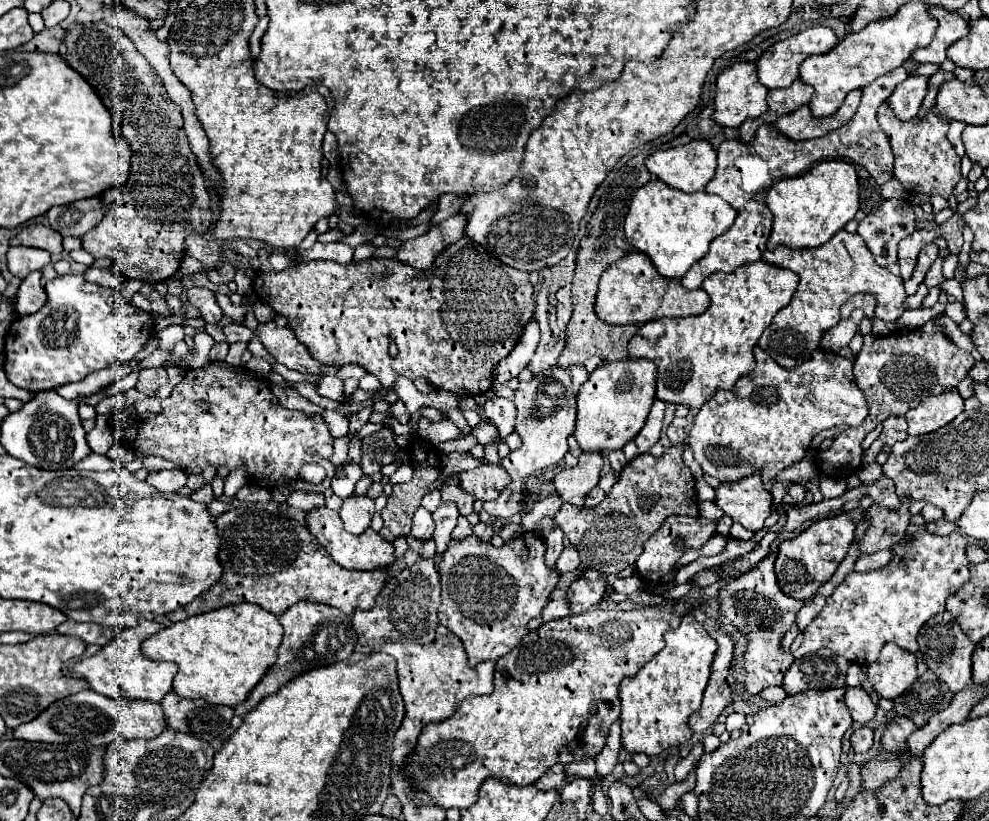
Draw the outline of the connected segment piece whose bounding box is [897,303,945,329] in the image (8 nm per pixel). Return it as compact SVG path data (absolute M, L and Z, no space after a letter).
M935 303L933 307L919 307L919 309L913 309L913 311L907 309L901 315L901 319L897 321L897 327L901 327L901 329L917 329L917 327L923 327L925 323L929 323L933 317L937 317L944 310L945 305L941 305L941 303Z

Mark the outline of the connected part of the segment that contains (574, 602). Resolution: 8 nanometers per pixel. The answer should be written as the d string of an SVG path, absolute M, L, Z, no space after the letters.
M585 577L575 579L569 587L569 601L571 601L571 613L583 613L589 607L597 605L605 595L605 581L589 581Z

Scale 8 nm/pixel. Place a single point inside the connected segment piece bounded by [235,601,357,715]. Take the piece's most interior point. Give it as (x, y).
(315, 635)

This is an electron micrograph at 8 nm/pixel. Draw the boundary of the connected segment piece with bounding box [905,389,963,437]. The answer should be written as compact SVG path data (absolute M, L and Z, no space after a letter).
M957 389L927 397L919 407L907 411L905 415L909 423L909 435L919 437L937 431L939 427L951 423L961 411L963 411L963 399Z

